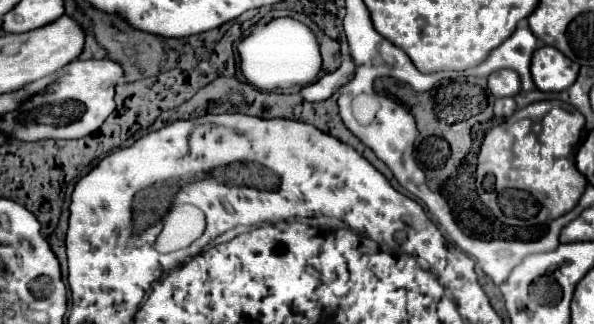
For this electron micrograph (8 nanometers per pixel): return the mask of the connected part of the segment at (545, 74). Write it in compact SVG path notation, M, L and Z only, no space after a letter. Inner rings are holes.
M540 46L534 50L532 62L530 62L530 72L532 72L532 80L536 84L538 90L542 92L560 92L566 90L570 84L574 84L574 76L578 76L578 64L568 60L566 56L562 56L560 50L552 48L552 46Z

